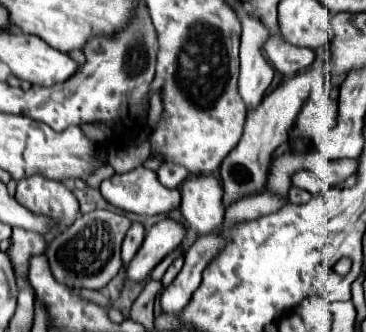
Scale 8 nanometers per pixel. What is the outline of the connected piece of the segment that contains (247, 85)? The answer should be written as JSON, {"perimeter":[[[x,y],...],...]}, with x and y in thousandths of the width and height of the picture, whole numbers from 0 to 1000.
{"perimeter":[[[658,54],[658,223],[653,223],[653,289],[675,331],[697,325],[724,271],[746,241],[746,205],[719,169],[719,127],[735,108],[735,90],[697,66],[691,54]]]}

